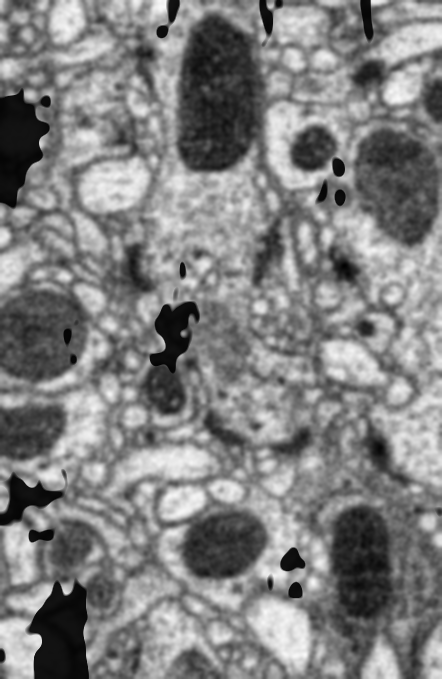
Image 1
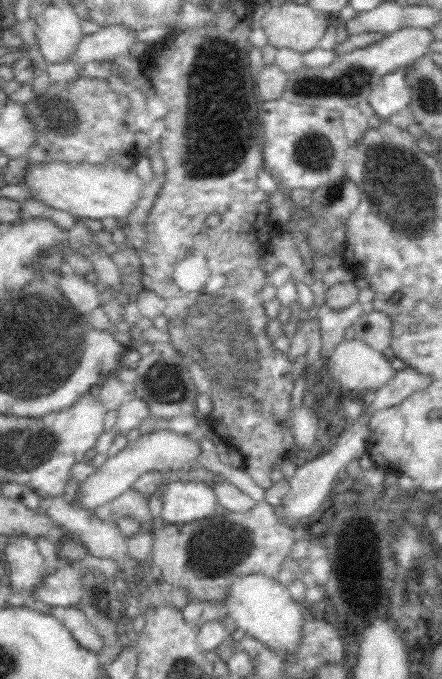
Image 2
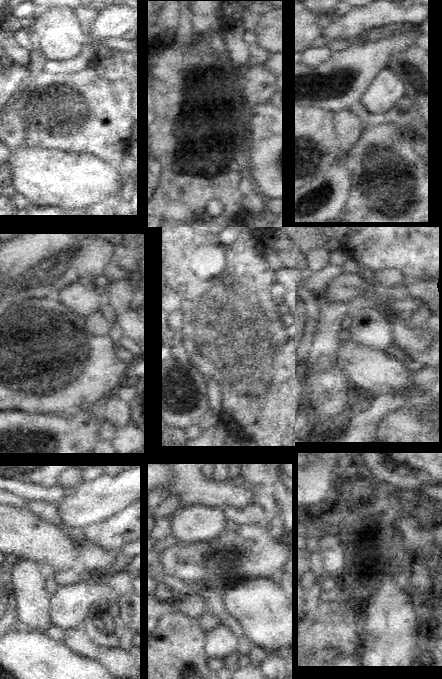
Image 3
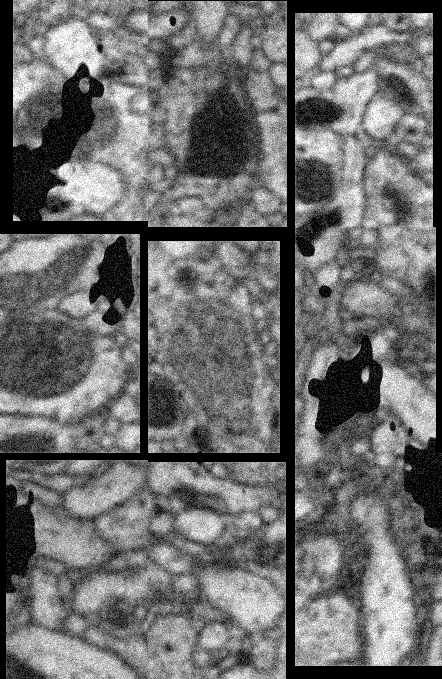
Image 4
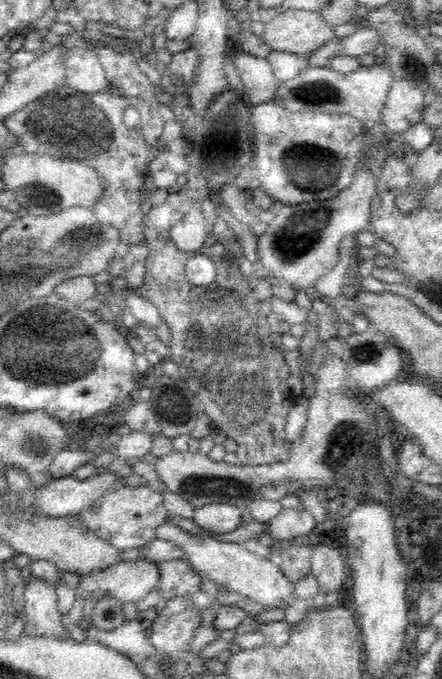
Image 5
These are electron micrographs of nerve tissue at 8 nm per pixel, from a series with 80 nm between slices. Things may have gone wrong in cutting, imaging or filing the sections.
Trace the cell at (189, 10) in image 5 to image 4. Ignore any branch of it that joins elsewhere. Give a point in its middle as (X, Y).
(154, 28)

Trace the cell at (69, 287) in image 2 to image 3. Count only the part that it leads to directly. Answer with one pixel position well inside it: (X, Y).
(79, 297)

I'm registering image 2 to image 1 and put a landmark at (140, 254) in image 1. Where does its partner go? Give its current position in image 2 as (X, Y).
(137, 260)

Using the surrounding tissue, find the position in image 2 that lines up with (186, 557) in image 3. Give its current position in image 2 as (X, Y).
(183, 546)

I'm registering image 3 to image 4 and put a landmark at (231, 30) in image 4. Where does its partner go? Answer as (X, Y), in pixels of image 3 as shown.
(222, 26)

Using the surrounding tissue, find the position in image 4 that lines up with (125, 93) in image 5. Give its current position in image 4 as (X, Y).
(136, 83)

